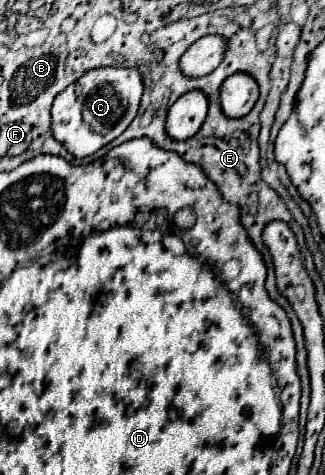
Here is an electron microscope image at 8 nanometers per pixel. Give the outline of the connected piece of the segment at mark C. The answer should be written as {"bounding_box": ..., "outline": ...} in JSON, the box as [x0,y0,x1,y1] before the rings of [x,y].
{"bounding_box":[51,67,143,157],"outline":[[[99,67],[87,71],[83,77],[61,91],[51,109],[51,131],[53,137],[73,155],[87,157],[119,137],[133,117],[137,115],[143,93],[143,79],[137,69]]]}

